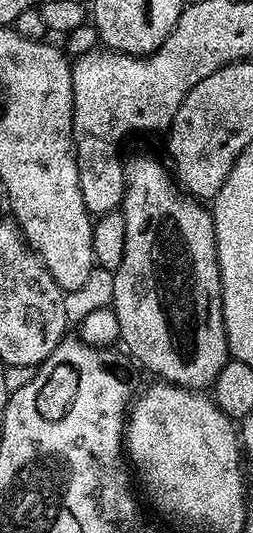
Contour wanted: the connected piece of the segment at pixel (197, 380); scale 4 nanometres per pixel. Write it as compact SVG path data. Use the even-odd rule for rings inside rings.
M128 157L124 167L124 201L119 212L123 213L126 221L126 251L122 254L122 263L114 270L114 295L111 310L118 319L120 328L119 340L153 373L153 378L169 385L180 385L184 389L203 390L215 381L218 371L230 360L228 340L224 330L224 312L222 311L222 283L220 282L220 268L216 254L216 236L214 235L214 219L211 212L196 198L181 191L169 170L164 169L152 157Z

